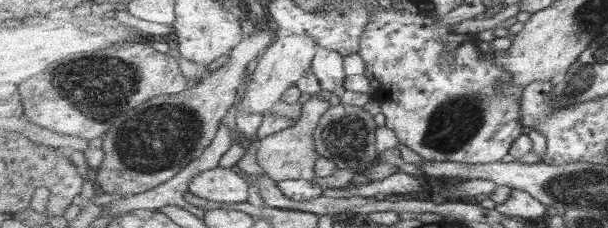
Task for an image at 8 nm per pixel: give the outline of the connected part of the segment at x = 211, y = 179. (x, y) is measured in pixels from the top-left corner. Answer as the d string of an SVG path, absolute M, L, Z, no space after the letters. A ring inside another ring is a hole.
M214 168L191 181L189 192L196 197L218 203L246 203L251 186L235 168Z

